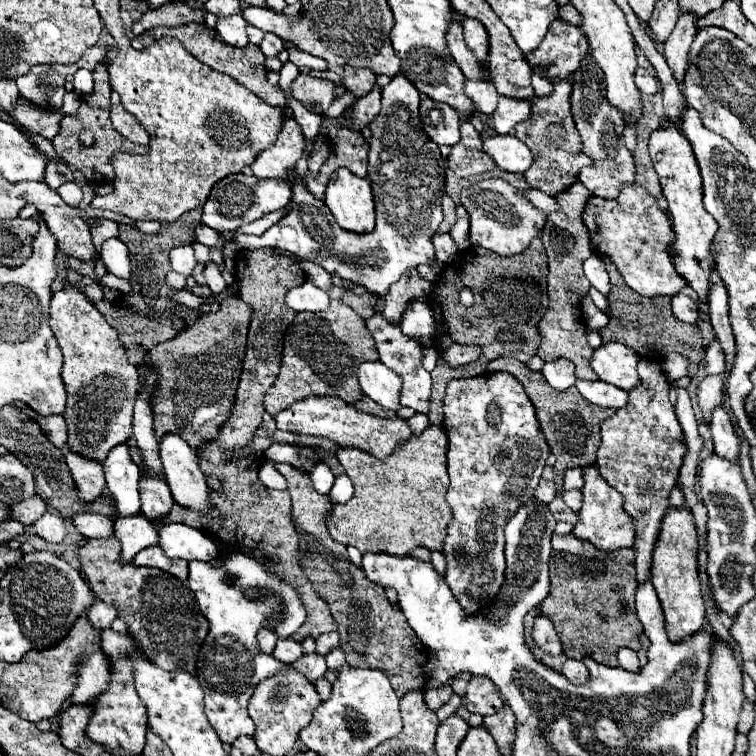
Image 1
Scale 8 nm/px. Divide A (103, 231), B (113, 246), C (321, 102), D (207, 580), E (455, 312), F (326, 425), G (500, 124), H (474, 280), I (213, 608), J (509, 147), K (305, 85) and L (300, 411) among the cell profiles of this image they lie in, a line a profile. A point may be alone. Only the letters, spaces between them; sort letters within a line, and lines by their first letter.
A
B
C K
D I
E H
F L
G
J

